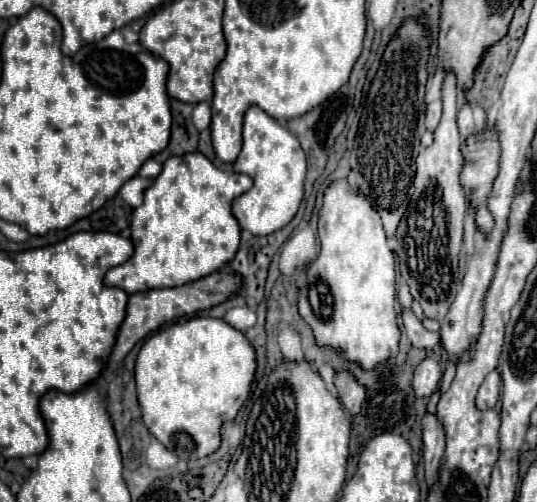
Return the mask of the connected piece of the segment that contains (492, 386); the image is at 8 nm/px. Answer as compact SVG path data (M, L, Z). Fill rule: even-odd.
M492 371L484 379L484 383L478 389L476 395L476 407L478 409L492 409L500 397L500 373Z

